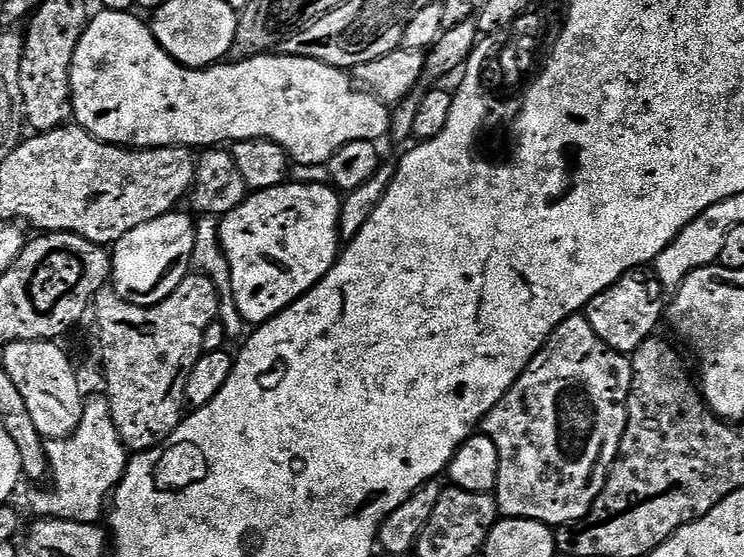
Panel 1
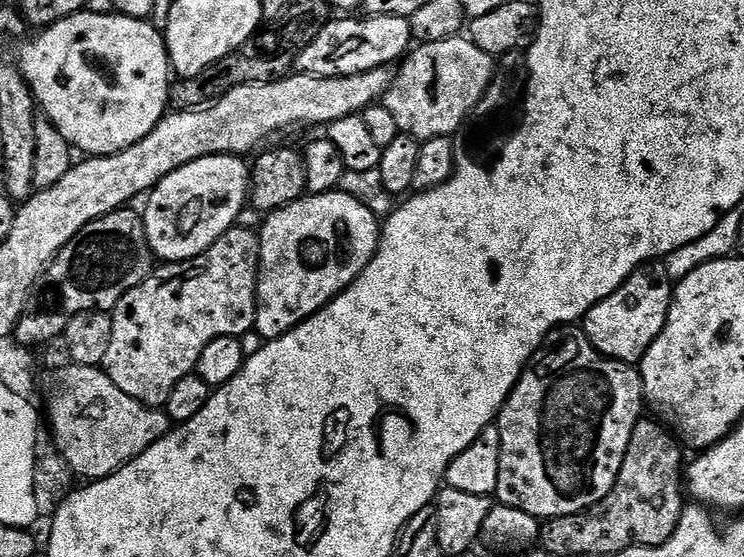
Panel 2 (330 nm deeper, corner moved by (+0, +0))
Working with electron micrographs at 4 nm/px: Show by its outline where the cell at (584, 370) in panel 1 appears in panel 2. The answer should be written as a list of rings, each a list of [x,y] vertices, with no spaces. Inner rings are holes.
[[[583,327],[552,329],[548,339],[536,349],[514,390],[501,408],[498,427],[502,438],[502,458],[494,496],[511,508],[522,510],[541,521],[569,516],[593,508],[608,497],[618,482],[630,434],[645,415],[646,397],[639,371],[631,364],[603,356],[588,341]]]

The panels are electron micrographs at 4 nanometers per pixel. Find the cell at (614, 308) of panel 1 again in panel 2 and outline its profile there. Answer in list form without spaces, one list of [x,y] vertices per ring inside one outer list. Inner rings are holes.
[[[649,262],[643,264],[628,277],[622,287],[614,290],[614,294],[602,298],[602,302],[598,302],[587,312],[582,321],[586,338],[603,356],[609,356],[612,360],[620,360],[623,364],[639,365],[646,350],[650,350],[654,338],[658,338],[658,334],[662,334],[662,330],[666,326],[666,318],[672,305],[673,291],[674,281],[672,275],[668,273],[667,263]]]

